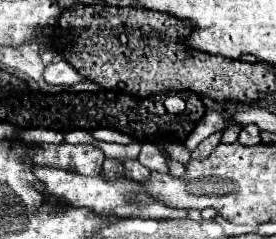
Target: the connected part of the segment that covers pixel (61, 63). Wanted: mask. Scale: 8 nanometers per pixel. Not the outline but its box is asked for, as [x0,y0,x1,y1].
[44,58,82,86]

